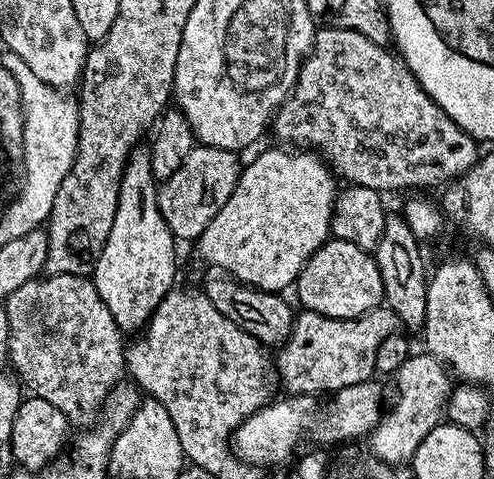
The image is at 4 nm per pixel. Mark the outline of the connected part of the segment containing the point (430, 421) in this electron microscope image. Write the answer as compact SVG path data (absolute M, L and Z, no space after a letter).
M415 352L400 367L396 374L398 380L398 398L394 406L385 410L378 426L368 434L369 452L387 463L410 463L414 460L416 447L424 443L426 436L434 428L443 424L446 400L450 398L452 374L442 362L431 353Z

